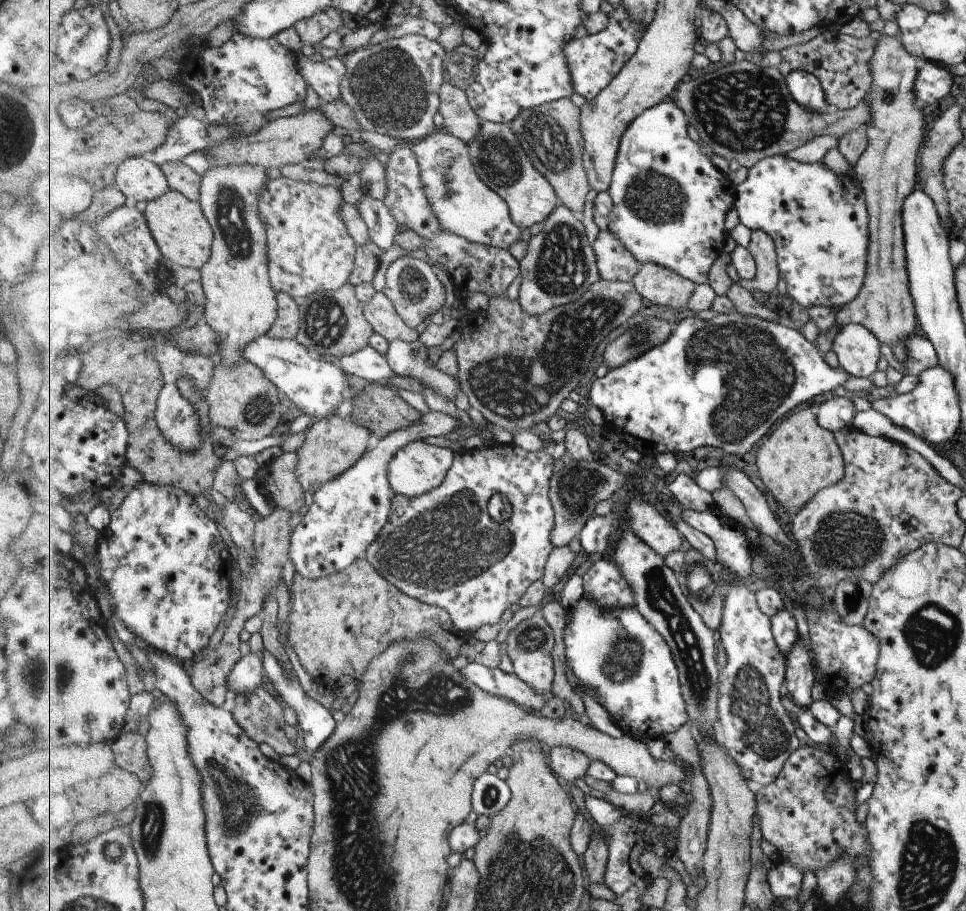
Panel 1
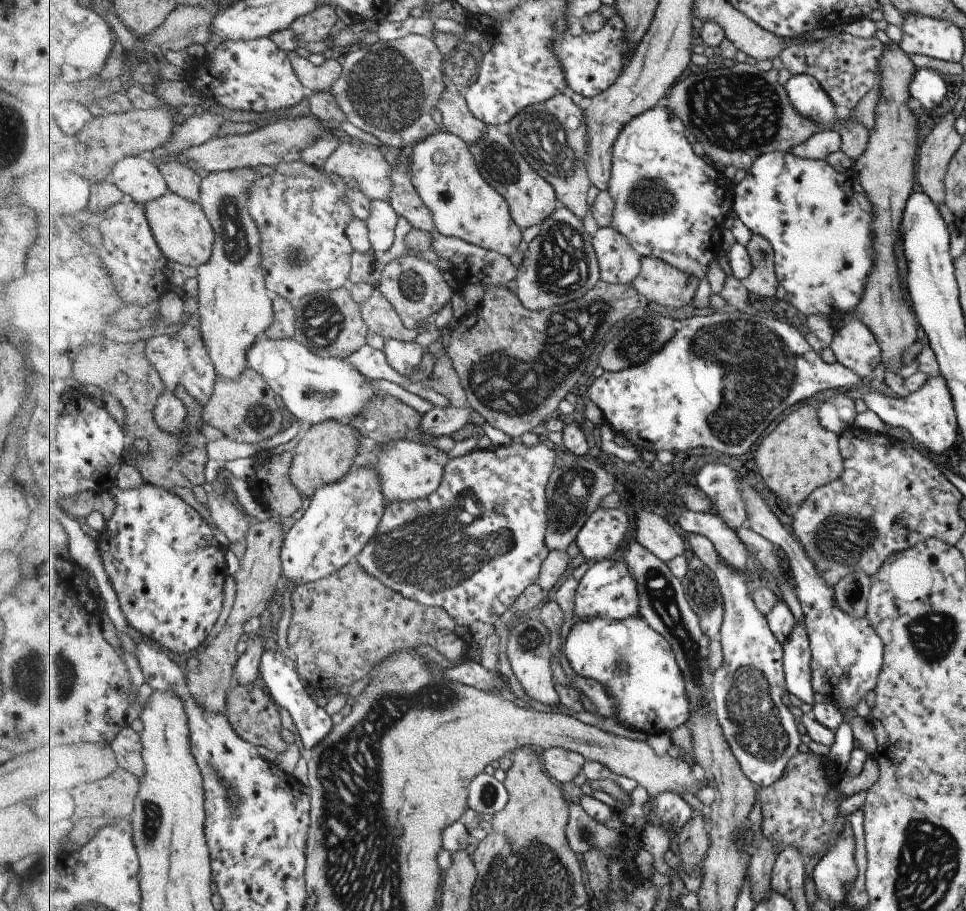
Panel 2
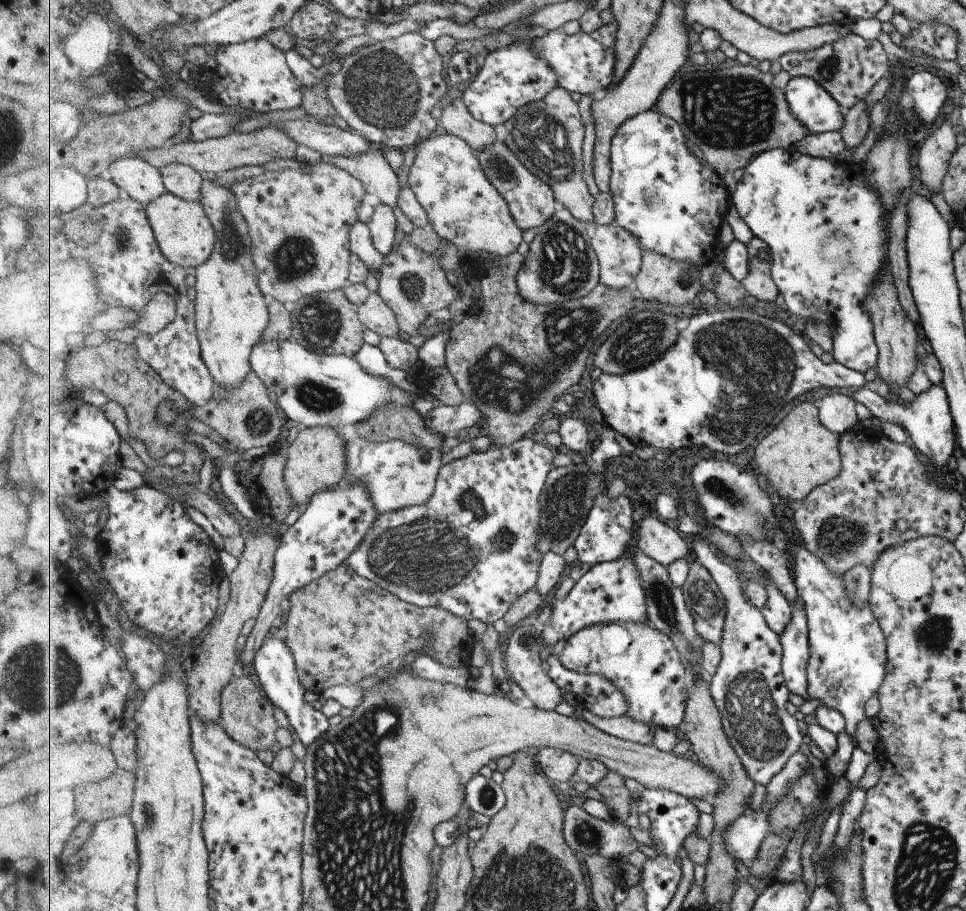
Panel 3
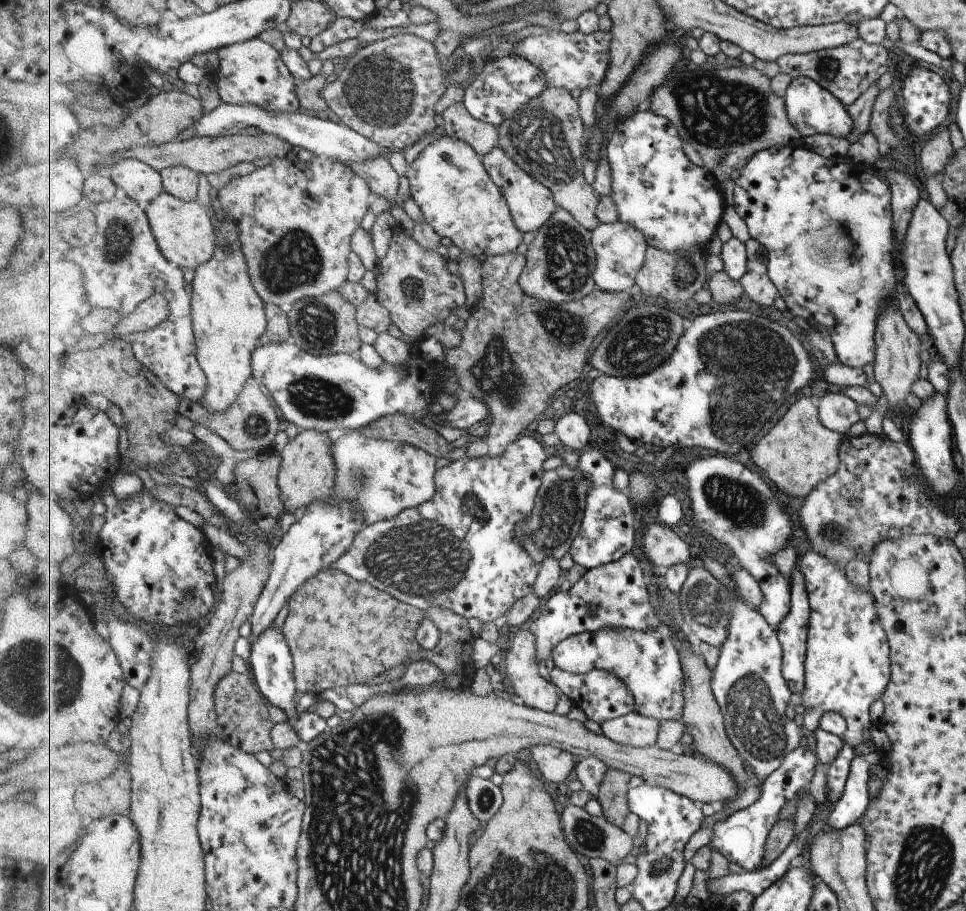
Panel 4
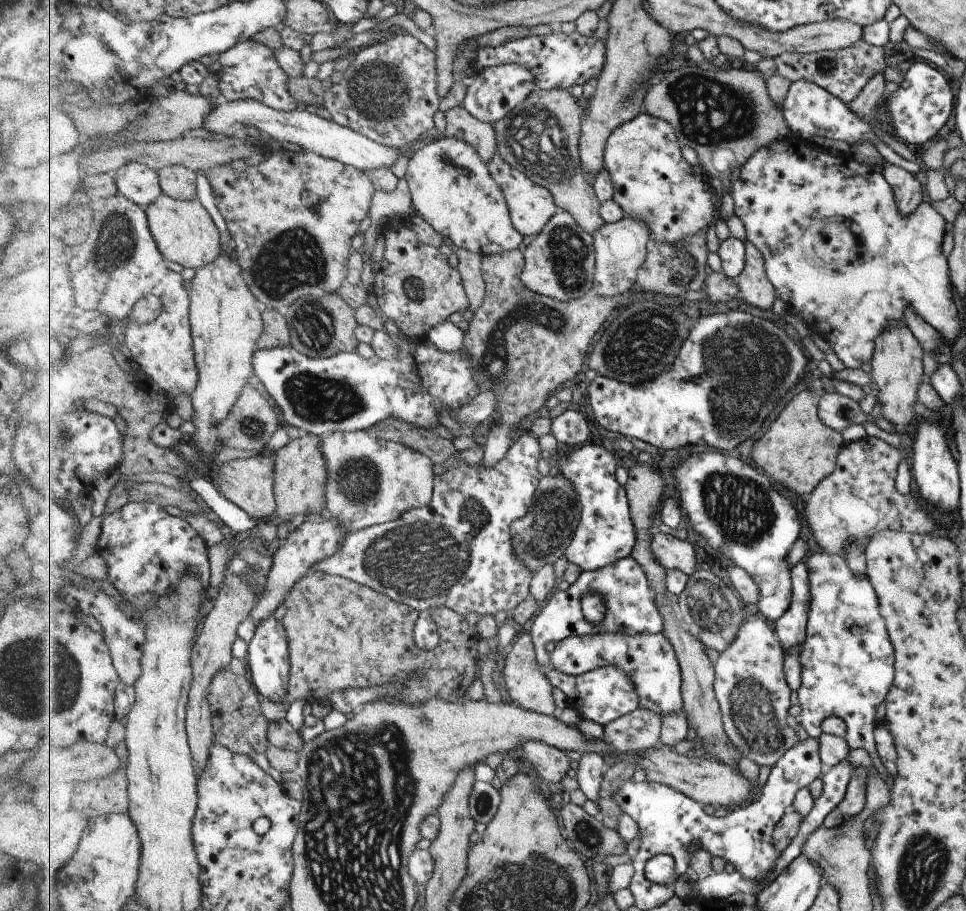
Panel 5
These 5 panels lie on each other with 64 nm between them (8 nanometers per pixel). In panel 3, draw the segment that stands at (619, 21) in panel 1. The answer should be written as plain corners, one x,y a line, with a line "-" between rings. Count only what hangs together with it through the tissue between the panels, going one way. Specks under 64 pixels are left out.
615,20
604,25
593,33
583,33
567,36
562,30
543,33
534,40
534,50
546,59
558,75
558,84
567,91
591,94
599,97
614,82
615,66
617,66
617,31

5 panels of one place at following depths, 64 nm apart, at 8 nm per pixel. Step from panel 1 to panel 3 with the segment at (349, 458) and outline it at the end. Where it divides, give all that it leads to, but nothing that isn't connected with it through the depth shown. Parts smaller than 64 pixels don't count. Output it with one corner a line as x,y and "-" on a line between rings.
330,427
301,428
298,437
286,451
286,488
295,503
309,505
318,493
335,489
342,483
348,474
346,442
347,440
339,438
337,432

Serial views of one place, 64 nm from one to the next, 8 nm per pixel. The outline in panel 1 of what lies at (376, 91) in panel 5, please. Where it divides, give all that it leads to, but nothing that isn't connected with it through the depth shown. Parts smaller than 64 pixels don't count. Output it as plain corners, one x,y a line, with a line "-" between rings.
406,35
346,56
346,76
340,98
354,111
363,129
386,135
401,144
415,145
438,128
433,116
440,111
440,91
446,82
447,51
424,35

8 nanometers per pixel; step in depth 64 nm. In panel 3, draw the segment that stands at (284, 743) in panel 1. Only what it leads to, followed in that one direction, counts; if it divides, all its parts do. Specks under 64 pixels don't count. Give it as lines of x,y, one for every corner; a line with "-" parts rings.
238,671
232,682
222,691
222,721
221,724
230,736
239,744
253,751
271,751
276,755
282,747
276,734
279,724
275,720
275,706
267,697
261,686
255,684
247,673

